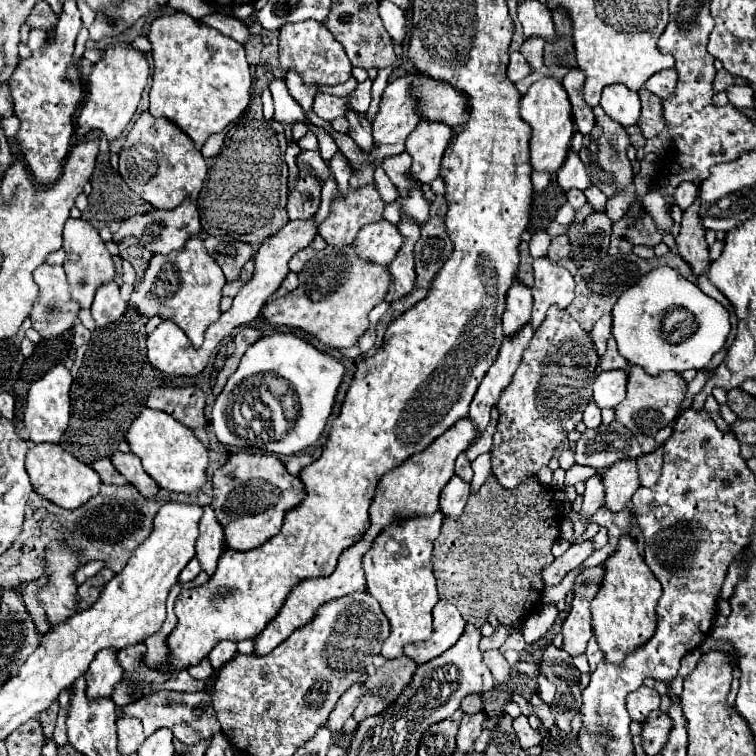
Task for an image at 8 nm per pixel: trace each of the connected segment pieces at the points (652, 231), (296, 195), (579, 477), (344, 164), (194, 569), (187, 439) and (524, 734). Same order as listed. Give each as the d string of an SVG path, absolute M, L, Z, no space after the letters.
M645 213L643 219L639 221L639 225L629 227L627 239L633 245L651 245L651 247L655 247L657 243L661 243L661 231L655 227L653 219Z
M299 165L299 181L293 193L287 199L287 213L289 219L311 219L319 209L321 201L321 187L317 185L315 175L309 167Z
M573 463L569 469L567 469L567 477L565 477L565 485L573 485L573 483L579 483L579 481L587 481L589 477L593 477L597 471L589 469L589 467L583 467L583 465L577 465Z
M338 151L331 160L330 168L335 176L338 184L339 193L345 195L349 190L349 179L351 177L351 171L348 167L348 160L344 155Z
M193 557L193 559L185 565L185 569L181 571L179 581L181 581L181 583L189 583L189 581L193 581L193 579L199 575L199 571L201 571L201 563L199 563L197 557Z
M143 409L131 423L125 439L129 441L131 451L141 457L143 469L157 481L159 487L175 493L191 493L199 491L207 483L209 451L195 437L193 429L179 423L173 415L157 409Z
M519 715L513 721L513 729L515 729L515 733L519 737L519 745L523 749L529 749L529 747L535 747L535 745L543 743L543 733L539 729L531 729L531 725L529 725L525 715Z

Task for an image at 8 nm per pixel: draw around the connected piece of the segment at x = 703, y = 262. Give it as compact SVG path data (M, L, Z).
M697 195L693 205L683 213L681 231L675 239L679 253L683 255L685 261L691 263L697 275L701 275L703 269L709 265L709 247L705 243L705 227L699 217L699 207L701 207L701 197Z

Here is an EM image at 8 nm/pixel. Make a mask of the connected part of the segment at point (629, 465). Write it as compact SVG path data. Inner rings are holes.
M623 459L601 473L605 473L605 507L611 511L625 509L631 503L633 493L641 487L637 461Z

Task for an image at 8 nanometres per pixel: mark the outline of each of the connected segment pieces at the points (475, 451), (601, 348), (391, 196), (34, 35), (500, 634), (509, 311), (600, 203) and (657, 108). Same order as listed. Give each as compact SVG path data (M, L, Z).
M493 409L493 413L491 413L491 421L489 421L489 425L487 425L487 429L485 429L485 435L467 451L467 459L469 461L473 461L475 457L479 457L481 453L487 453L489 449L491 449L491 445L493 445L493 433L495 433L495 427L497 427L497 409Z
M601 315L599 321L595 323L595 327L591 329L591 337L593 337L593 343L597 347L597 353L599 357L605 353L605 347L607 347L607 339L611 337L611 315Z
M382 166L376 167L374 171L374 182L377 185L379 196L385 201L385 205L389 205L389 203L392 203L397 198L398 191L386 175Z
M31 29L29 43L27 43L31 51L41 51L45 47L45 41L49 41L49 35L45 35L41 29Z
M499 627L499 631L495 631L493 635L488 637L483 636L481 638L479 643L480 650L484 652L493 649L499 649L499 647L505 643L507 635L509 635L509 629L505 629L505 627Z
M515 279L511 289L507 291L507 309L503 313L505 335L513 335L513 331L519 331L531 319L531 309L533 309L531 289L519 279Z
M591 183L587 189L585 189L585 195L589 199L589 203L597 209L597 211L605 211L605 203L607 203L607 197Z
M647 89L639 91L641 103L643 103L643 111L641 111L641 119L639 119L639 127L643 129L643 135L649 139L653 135L657 135L659 131L665 129L665 119L663 119L663 101L661 97L653 95Z

